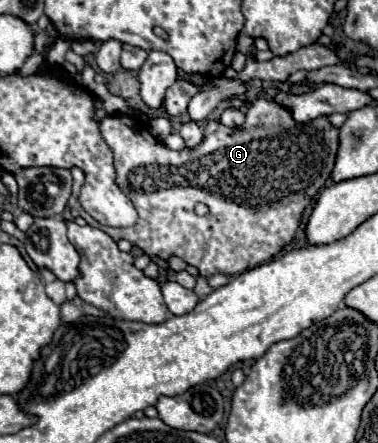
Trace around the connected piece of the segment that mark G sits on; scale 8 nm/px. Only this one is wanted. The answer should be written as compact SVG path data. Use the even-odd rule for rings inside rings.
M258 97L256 101L252 101L246 109L244 125L236 129L228 129L220 121L208 121L204 127L204 139L194 149L168 149L164 143L154 139L140 121L130 115L106 117L100 123L100 131L108 147L114 151L118 183L120 187L124 187L124 191L130 193L130 199L134 201L138 211L138 223L130 229L112 229L102 227L96 219L92 219L78 202L83 185L83 171L78 167L70 169L73 185L68 205L78 209L80 217L84 217L88 225L102 229L114 241L126 239L132 245L140 247L148 257L160 257L164 261L176 255L188 265L194 265L206 279L216 273L244 273L264 261L270 261L288 243L294 241L294 235L302 223L304 209L326 187L326 181L332 175L340 143L338 129L328 121L328 117L298 123L282 103L268 97ZM196 203L204 203L208 207L208 215L196 215Z

